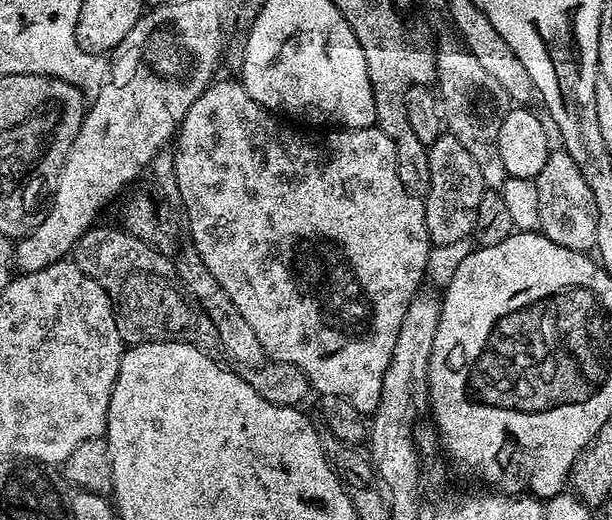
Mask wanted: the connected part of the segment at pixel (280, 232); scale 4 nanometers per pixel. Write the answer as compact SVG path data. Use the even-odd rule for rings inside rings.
M215 80L188 107L188 115L184 115L182 124L178 126L176 140L172 145L174 154L174 170L176 171L176 183L178 184L178 197L186 208L186 217L190 220L190 237L192 247L204 259L204 267L216 275L216 283L228 291L228 299L236 303L240 315L244 315L245 321L256 331L256 339L260 339L260 347L264 347L267 358L270 361L283 361L292 363L304 371L304 375L310 380L310 388L315 394L327 397L336 395L348 399L356 411L364 415L373 414L374 408L380 403L380 391L384 371L388 371L388 363L392 359L392 347L396 347L396 335L400 335L400 323L404 323L404 311L408 311L408 303L418 294L420 286L426 277L426 260L432 248L432 242L428 235L428 227L424 219L426 202L419 194L410 193L400 183L398 174L398 146L394 140L386 134L381 127L369 129L344 129L335 128L333 131L322 131L317 137L314 133L297 133L286 125L281 125L279 118L269 109L265 109L260 103L248 95L248 91L242 86L241 80L234 81ZM362 249L362 297L322 297L326 295L326 277L324 271L330 265L356 265L356 263L310 263L304 265L304 261L332 261L332 259L354 259L350 251L356 255ZM282 293L288 297L284 299ZM354 303L362 303L360 307L352 307Z

